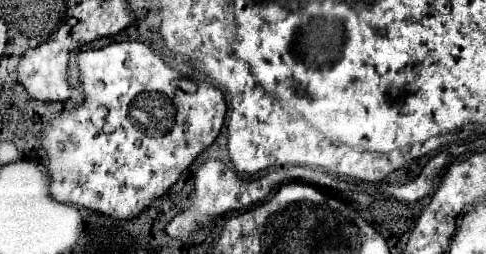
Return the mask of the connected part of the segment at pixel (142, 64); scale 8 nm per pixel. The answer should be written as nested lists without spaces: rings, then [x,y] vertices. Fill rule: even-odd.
[[[113,42],[101,50],[87,50],[81,52],[77,56],[77,70],[79,70],[79,82],[83,88],[83,104],[71,110],[61,112],[55,120],[51,120],[41,134],[41,148],[47,152],[49,156],[49,178],[51,178],[51,196],[57,198],[59,202],[67,200],[73,202],[77,206],[89,208],[89,210],[97,210],[109,218],[117,218],[117,220],[131,220],[133,216],[139,216],[143,210],[147,210],[157,198],[161,198],[163,194],[169,192],[169,188],[181,178],[183,170],[189,168],[193,164],[193,160],[207,150],[213,140],[219,136],[223,122],[225,122],[225,112],[227,112],[227,104],[225,98],[221,94],[221,90],[213,88],[211,84],[197,84],[193,82],[193,92],[185,92],[183,86],[191,84],[185,82],[183,84],[183,76],[179,76],[175,70],[171,70],[147,44],[143,42]]]

